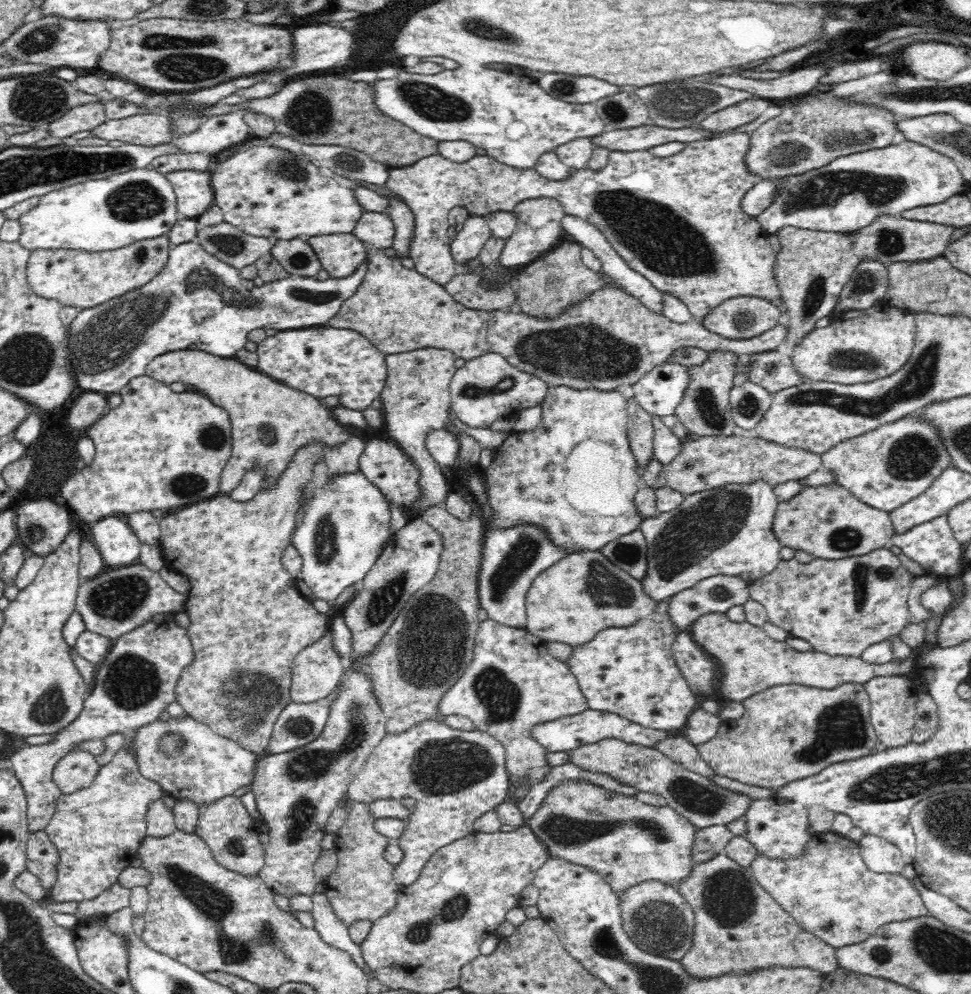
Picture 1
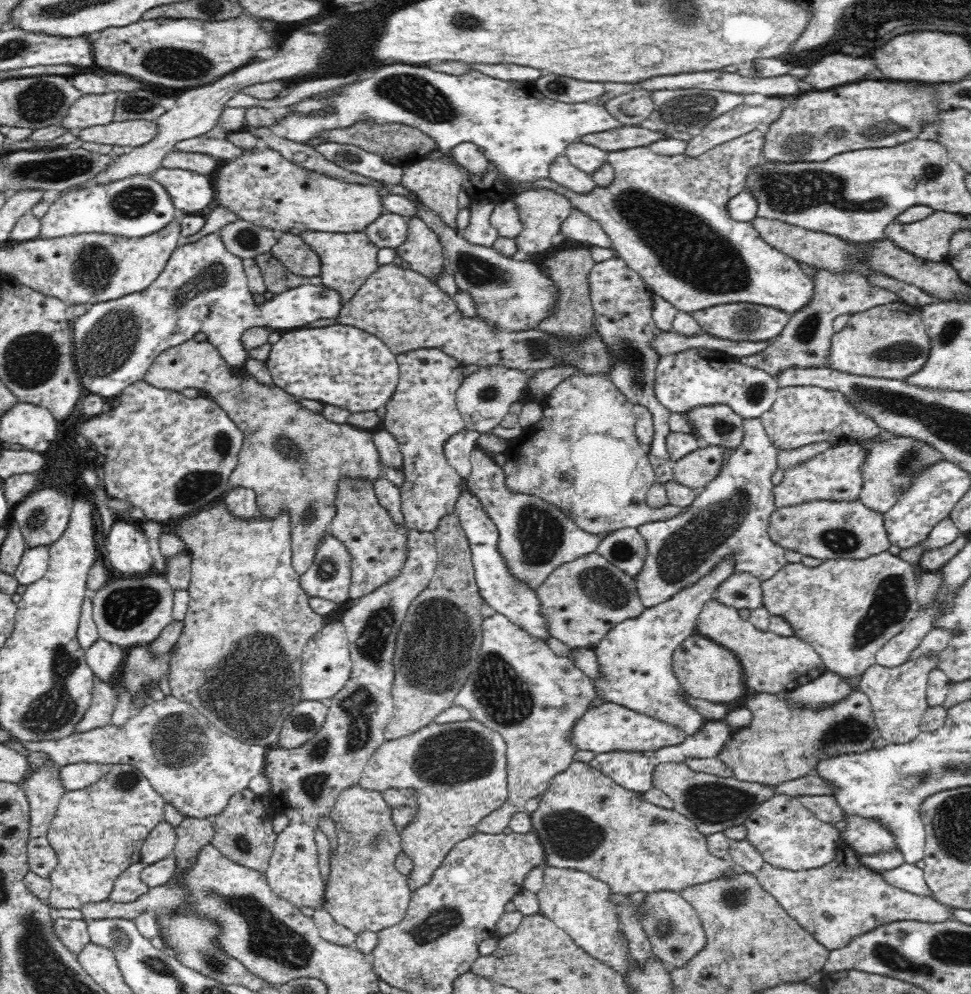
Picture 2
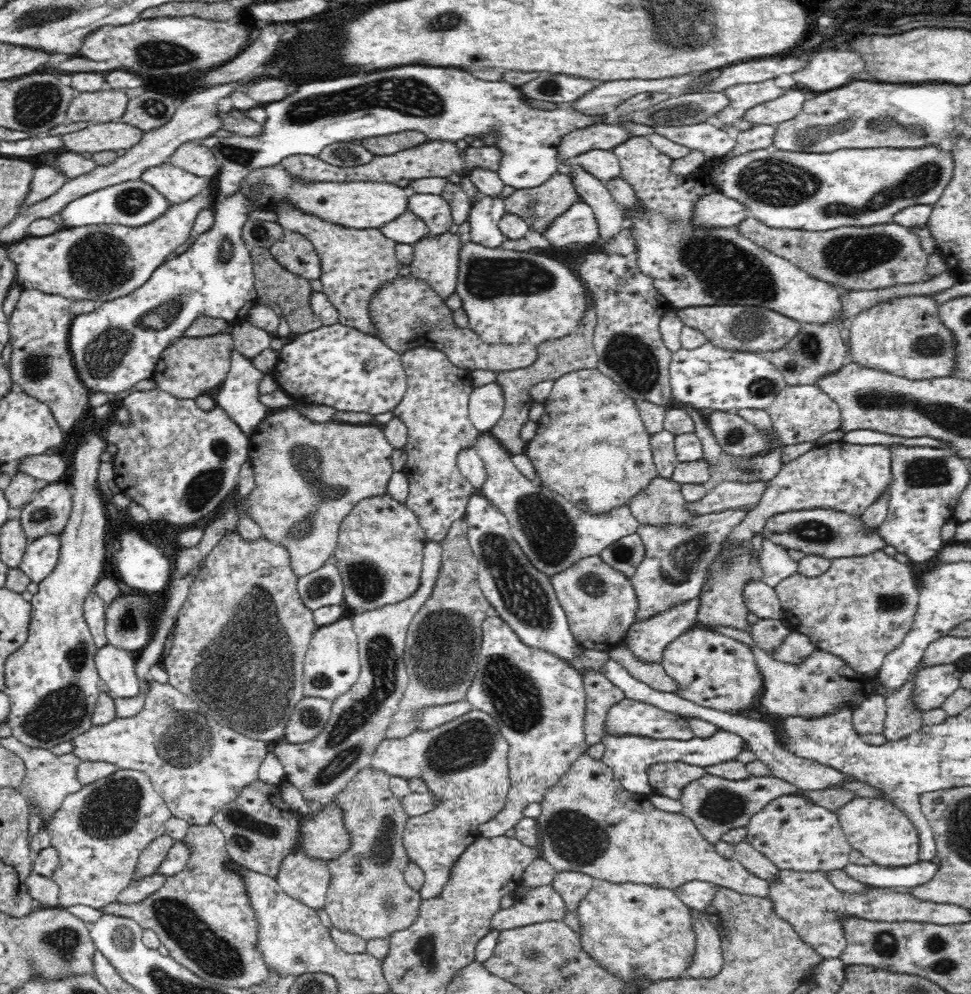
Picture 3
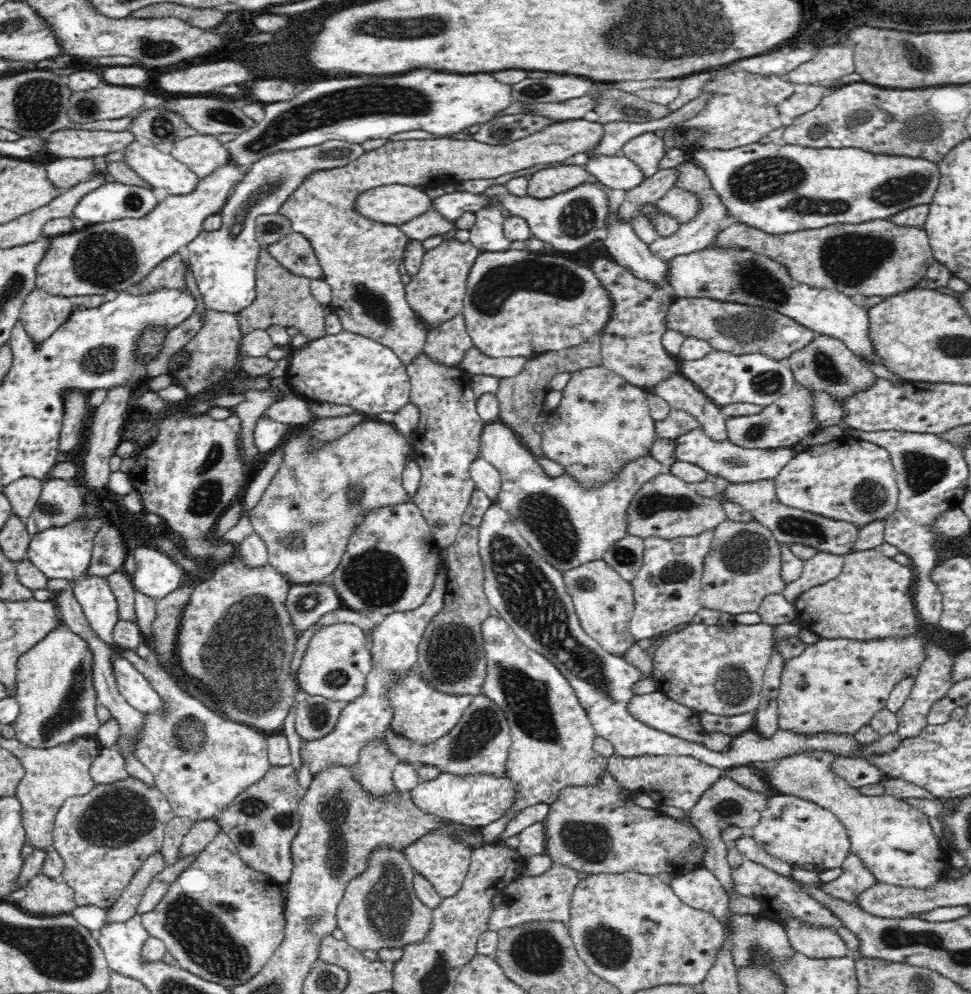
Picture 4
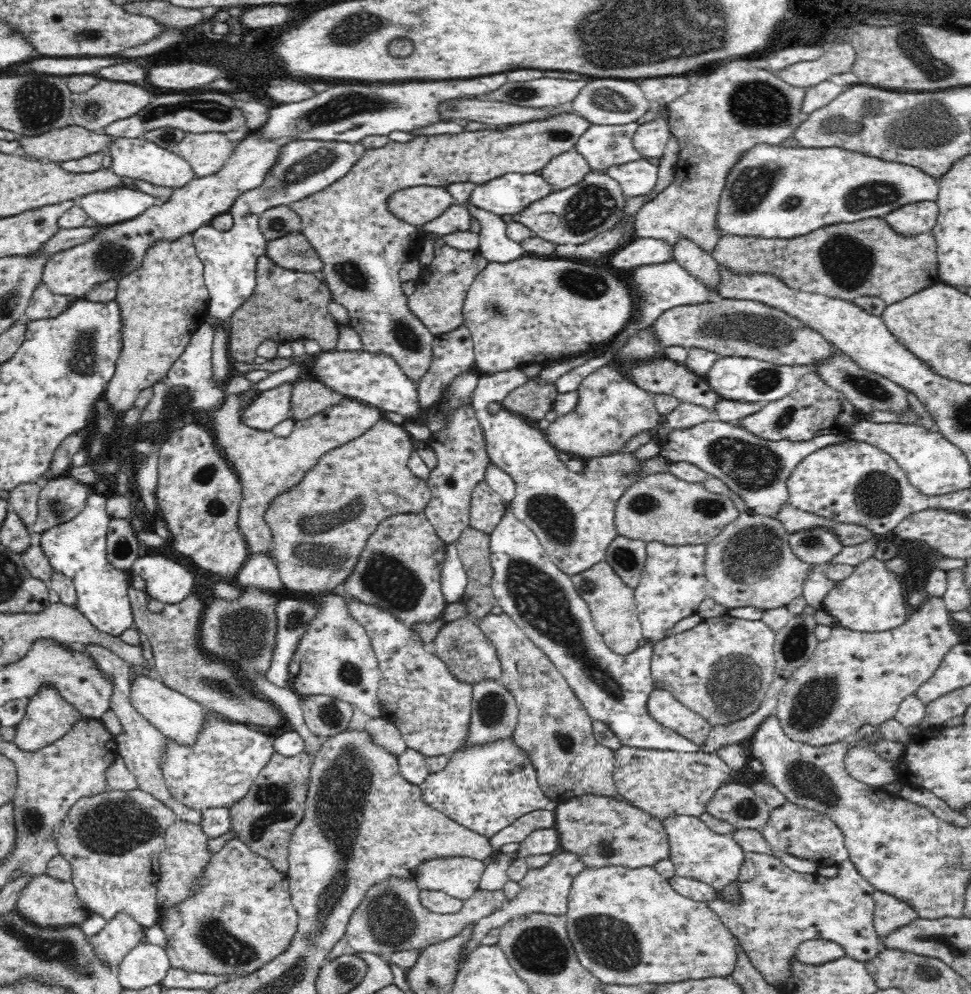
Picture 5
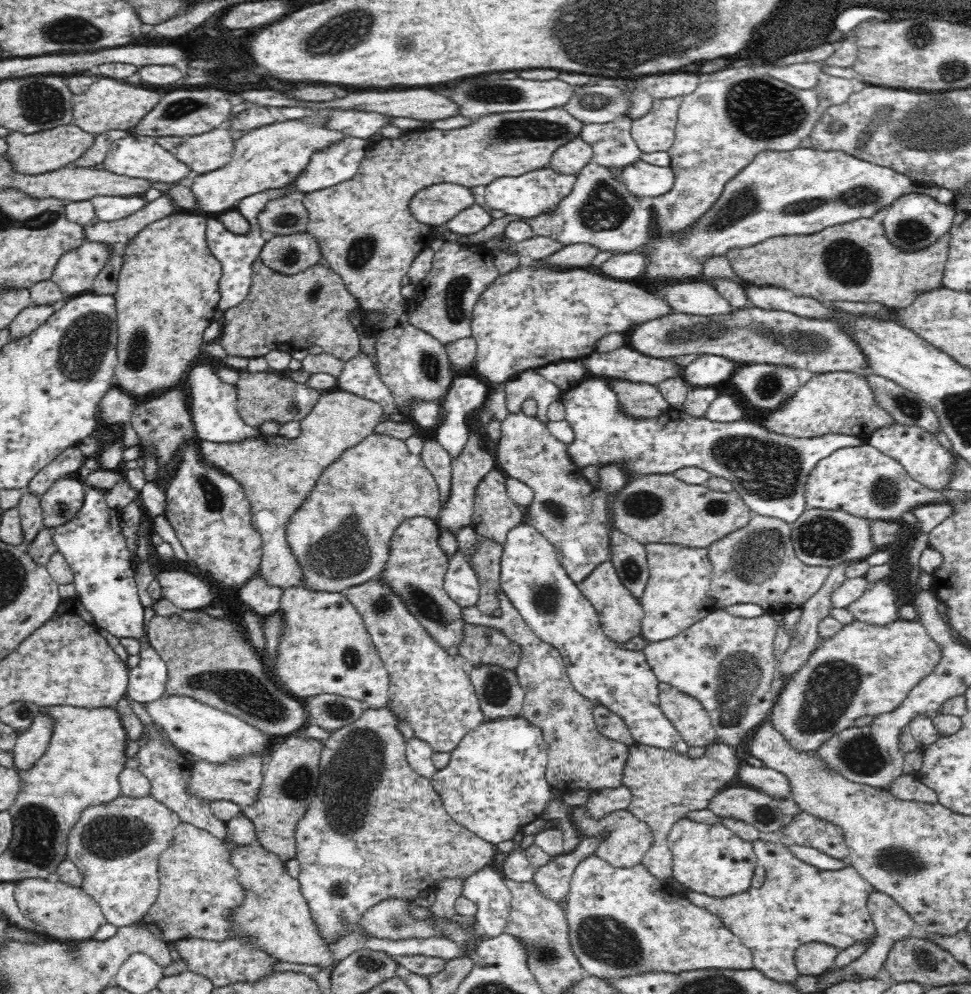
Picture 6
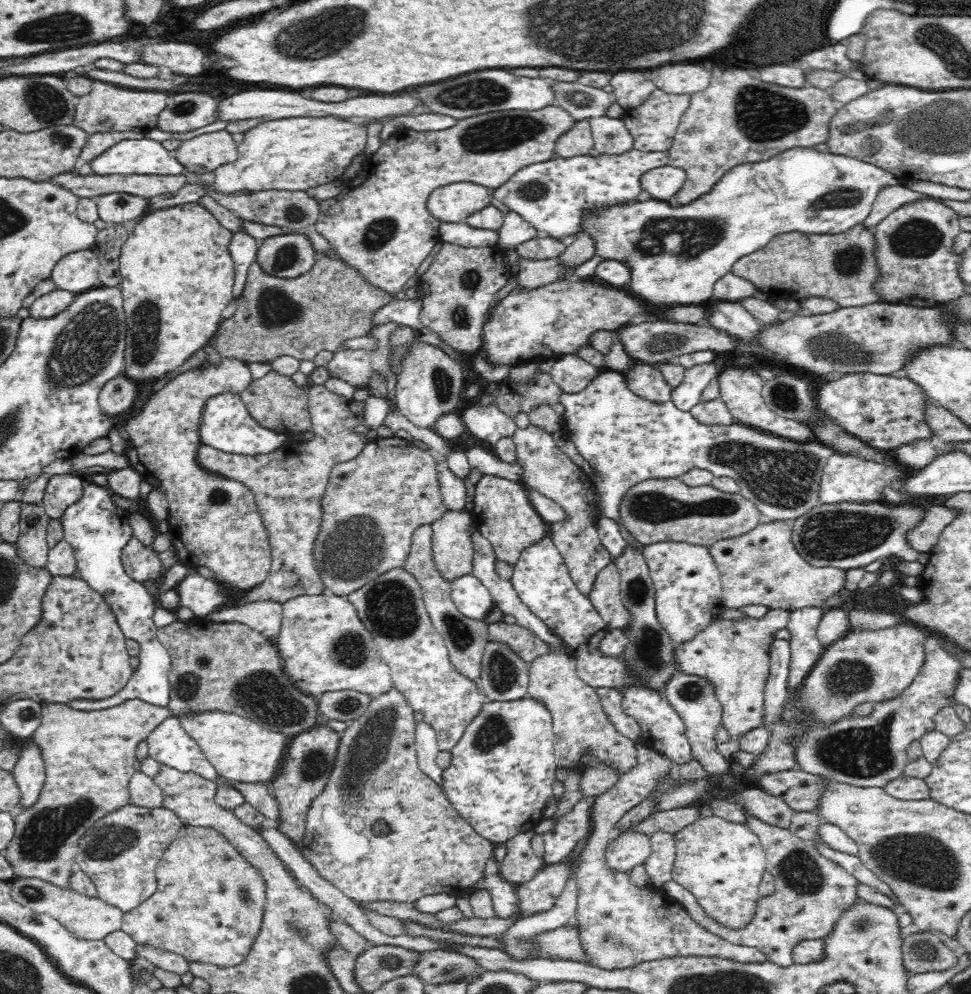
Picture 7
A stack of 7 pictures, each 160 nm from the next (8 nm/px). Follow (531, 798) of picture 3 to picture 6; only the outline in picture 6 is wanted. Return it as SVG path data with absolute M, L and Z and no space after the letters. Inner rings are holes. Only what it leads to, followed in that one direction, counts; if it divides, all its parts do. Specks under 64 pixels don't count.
M501 589L498 590L498 602L502 610L500 617L486 615L477 606L462 609L462 614L467 623L498 629L522 647L522 660L514 669L525 693L521 714L542 729L548 748L547 781L563 793L574 792L578 788L591 788L595 792L622 785L629 746L598 732L593 717L596 704L576 691L568 677L562 654L538 638Z

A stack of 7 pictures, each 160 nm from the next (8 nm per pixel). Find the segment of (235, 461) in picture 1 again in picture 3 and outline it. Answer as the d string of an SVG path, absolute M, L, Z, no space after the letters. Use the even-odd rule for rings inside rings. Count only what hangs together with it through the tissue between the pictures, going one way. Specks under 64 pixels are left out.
M231 332L200 336L196 338L178 338L166 347L155 366L153 374L157 388L173 394L176 398L195 399L216 386L223 384L231 367L234 339ZM273 409L260 423L260 434L249 438L249 457L253 464L254 488L233 505L228 505L219 520L205 528L201 543L192 548L182 548L177 555L172 576L180 578L194 570L194 566L222 540L226 533L237 530L239 520L246 515L260 526L261 533L288 550L290 567L297 577L309 575L332 559L338 544L341 522L351 510L367 498L387 494L389 480L394 474L392 452L384 430L370 424L340 423L334 420L316 423L306 419L296 409Z

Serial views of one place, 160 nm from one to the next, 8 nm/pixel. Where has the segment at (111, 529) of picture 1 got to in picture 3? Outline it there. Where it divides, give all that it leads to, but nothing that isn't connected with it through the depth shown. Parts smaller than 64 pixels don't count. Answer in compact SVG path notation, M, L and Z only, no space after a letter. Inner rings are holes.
M124 532L120 536L120 549L117 557L116 574L123 578L123 582L128 584L142 594L156 594L167 591L167 588L172 580L174 565L169 560L161 549L152 545L150 542L142 538L141 534L136 532Z

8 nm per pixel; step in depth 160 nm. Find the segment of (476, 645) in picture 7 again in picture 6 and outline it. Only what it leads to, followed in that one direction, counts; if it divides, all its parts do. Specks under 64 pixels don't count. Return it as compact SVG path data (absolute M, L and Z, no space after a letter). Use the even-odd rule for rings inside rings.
M426 517L405 520L395 530L390 556L379 578L383 578L407 604L408 610L422 623L424 629L454 657L466 638L465 618L462 607L456 604L444 590L444 577L448 570L448 556L438 545L440 526Z

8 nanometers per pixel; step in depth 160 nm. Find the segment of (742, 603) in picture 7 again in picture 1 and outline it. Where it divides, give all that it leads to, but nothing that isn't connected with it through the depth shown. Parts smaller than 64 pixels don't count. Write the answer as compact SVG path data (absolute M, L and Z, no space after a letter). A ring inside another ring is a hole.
M710 612L703 614L689 627L694 641L712 654L721 666L721 676L717 689L720 695L730 701L743 703L746 698L754 697L764 690L780 685L802 685L833 690L846 683L868 682L878 676L904 675L916 671L916 664L922 653L932 652L937 644L928 641L913 648L909 658L892 660L887 664L874 665L862 658L838 658L820 652L800 652L791 648L785 641L772 640L762 627L751 625L748 621L732 622L727 613Z

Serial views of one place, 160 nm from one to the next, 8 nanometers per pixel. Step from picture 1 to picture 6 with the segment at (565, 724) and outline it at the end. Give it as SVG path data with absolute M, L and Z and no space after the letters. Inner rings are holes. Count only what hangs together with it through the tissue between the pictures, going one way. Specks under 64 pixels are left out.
M660 682L660 709L675 726L689 747L706 747L715 742L717 734L710 715L696 698L678 688Z

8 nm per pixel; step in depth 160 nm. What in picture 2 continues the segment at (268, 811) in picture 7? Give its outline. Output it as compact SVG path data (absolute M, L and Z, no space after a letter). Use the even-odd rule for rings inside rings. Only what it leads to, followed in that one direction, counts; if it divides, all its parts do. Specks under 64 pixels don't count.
M172 694L161 701L151 700L122 725L111 723L58 740L27 742L25 746L34 752L48 752L60 768L78 762L134 766L183 818L196 819L220 814L230 798L248 788L252 778L265 771L268 749L222 733L196 708Z

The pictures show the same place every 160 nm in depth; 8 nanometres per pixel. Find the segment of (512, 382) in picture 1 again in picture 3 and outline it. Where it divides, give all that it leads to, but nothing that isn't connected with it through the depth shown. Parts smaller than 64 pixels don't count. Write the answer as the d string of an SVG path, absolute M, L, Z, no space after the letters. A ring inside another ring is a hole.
M498 382L473 387L469 396L469 419L482 434L491 431L496 422L502 418L504 410L504 393Z

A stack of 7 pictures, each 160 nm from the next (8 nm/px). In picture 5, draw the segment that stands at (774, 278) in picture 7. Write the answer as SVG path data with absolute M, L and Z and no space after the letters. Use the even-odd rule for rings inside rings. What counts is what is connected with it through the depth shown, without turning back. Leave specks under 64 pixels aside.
M880 217L829 225L806 236L791 239L721 236L711 255L724 269L730 269L738 275L766 273L778 277L796 292L822 294L850 302L862 296L874 296L890 306L941 282L937 269L937 240L934 235L926 233L904 237Z

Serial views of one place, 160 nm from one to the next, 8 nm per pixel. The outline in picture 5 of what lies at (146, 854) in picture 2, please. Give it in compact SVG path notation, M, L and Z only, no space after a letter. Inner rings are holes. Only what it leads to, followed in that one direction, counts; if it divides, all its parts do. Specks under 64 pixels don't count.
M118 914L107 921L106 926L94 936L89 937L96 957L116 972L122 959L135 946L149 943L145 927L126 914Z

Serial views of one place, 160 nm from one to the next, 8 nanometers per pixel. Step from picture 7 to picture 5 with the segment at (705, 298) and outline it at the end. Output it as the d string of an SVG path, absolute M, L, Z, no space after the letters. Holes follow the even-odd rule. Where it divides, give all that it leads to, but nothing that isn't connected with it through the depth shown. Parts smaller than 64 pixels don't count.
M760 143L742 162L738 162L726 182L719 200L716 223L718 235L791 239L810 234L829 225L850 223L866 218L884 218L910 202L937 202L940 184L919 168L885 162L870 155L843 150L842 147L784 147ZM591 171L581 182L530 203L524 212L509 216L507 221L520 222L532 230L536 237L555 245L584 244L602 232L625 228L629 220L624 213L627 199L618 181L614 181L605 172Z

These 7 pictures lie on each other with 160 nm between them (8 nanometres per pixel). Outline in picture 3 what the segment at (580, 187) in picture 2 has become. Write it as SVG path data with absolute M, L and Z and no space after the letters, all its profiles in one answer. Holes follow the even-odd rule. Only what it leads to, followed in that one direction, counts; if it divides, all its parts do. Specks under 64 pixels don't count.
M578 168L572 172L574 187L584 202L592 208L599 227L599 242L603 245L609 243L624 228L624 215L626 211L610 195L608 188L592 174Z

